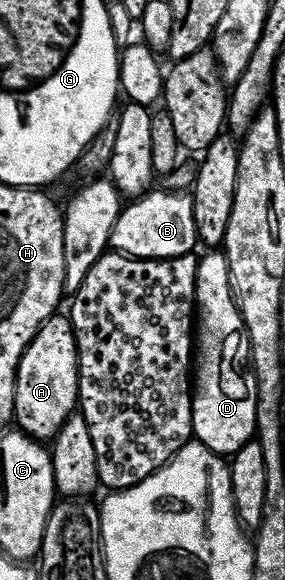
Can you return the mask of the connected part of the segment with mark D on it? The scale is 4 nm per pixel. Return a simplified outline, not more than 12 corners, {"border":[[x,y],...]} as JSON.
{"border":[[224,251],[197,261],[193,436],[254,439],[257,385]]}

